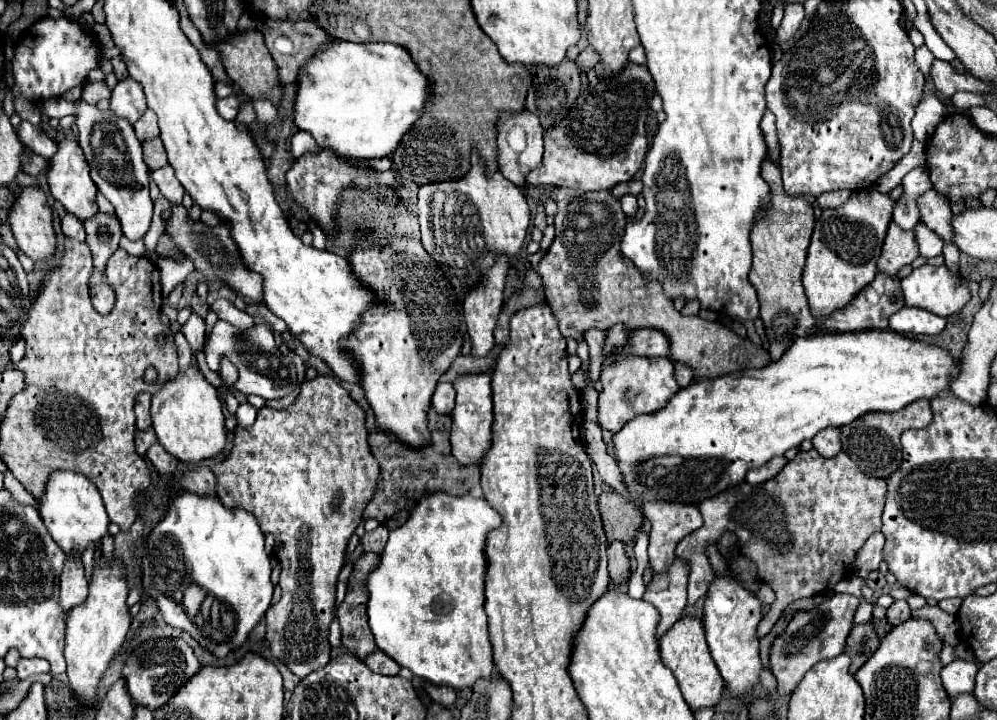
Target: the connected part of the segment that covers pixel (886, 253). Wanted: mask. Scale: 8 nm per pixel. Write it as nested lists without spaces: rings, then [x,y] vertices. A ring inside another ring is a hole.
[[[890,223],[888,235],[882,245],[882,255],[878,259],[878,271],[896,277],[900,267],[910,265],[918,255],[920,253],[914,233],[900,229],[896,223]]]

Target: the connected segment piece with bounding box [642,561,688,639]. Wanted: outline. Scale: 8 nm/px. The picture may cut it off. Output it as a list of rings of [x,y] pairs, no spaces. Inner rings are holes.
[[[674,561],[670,569],[656,573],[652,581],[646,585],[644,601],[654,605],[660,613],[660,623],[656,629],[656,639],[660,639],[680,617],[688,603],[686,599],[686,581],[688,581],[688,565],[682,561]]]

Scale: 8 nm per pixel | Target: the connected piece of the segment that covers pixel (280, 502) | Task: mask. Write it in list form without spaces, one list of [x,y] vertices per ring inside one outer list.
[[[318,375],[314,381],[306,381],[298,393],[298,397],[294,399],[294,403],[288,409],[270,409],[270,407],[262,407],[258,409],[258,417],[254,421],[252,427],[248,429],[236,429],[236,439],[234,439],[234,447],[230,451],[230,455],[226,457],[224,463],[212,465],[210,467],[212,473],[216,475],[218,481],[218,499],[222,501],[224,507],[228,509],[246,509],[250,511],[262,533],[272,533],[276,537],[276,557],[282,565],[282,573],[280,573],[280,587],[282,587],[282,599],[272,605],[266,611],[266,641],[270,645],[270,651],[276,659],[280,659],[298,679],[304,679],[306,675],[310,675],[316,669],[322,669],[330,659],[332,659],[332,647],[328,643],[328,629],[330,623],[336,619],[336,581],[338,581],[338,573],[344,565],[344,555],[346,555],[346,547],[348,547],[348,539],[352,537],[352,533],[356,531],[358,523],[362,521],[362,513],[364,507],[368,505],[370,497],[374,495],[376,489],[376,481],[380,475],[380,467],[376,463],[376,459],[370,453],[370,445],[368,445],[368,431],[364,427],[364,411],[362,407],[348,395],[348,391],[344,391],[338,381],[334,381],[334,377],[322,377]]]

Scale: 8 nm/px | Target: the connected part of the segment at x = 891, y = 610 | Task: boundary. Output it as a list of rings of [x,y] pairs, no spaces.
[[[894,601],[890,607],[888,607],[888,613],[886,613],[886,619],[888,623],[892,625],[900,625],[904,621],[908,621],[912,617],[912,611],[908,607],[906,601]]]

